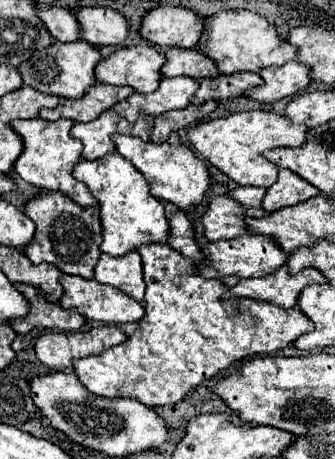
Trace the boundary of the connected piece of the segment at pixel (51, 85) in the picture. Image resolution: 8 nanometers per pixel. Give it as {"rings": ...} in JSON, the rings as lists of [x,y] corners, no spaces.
{"rings":[[[88,41],[82,43],[52,43],[52,47],[46,47],[44,51],[38,51],[32,55],[28,63],[24,63],[18,71],[24,77],[24,83],[30,85],[36,91],[58,95],[58,97],[68,97],[68,99],[82,99],[86,91],[96,85],[96,65],[100,63],[102,55],[100,51],[90,45]]]}

